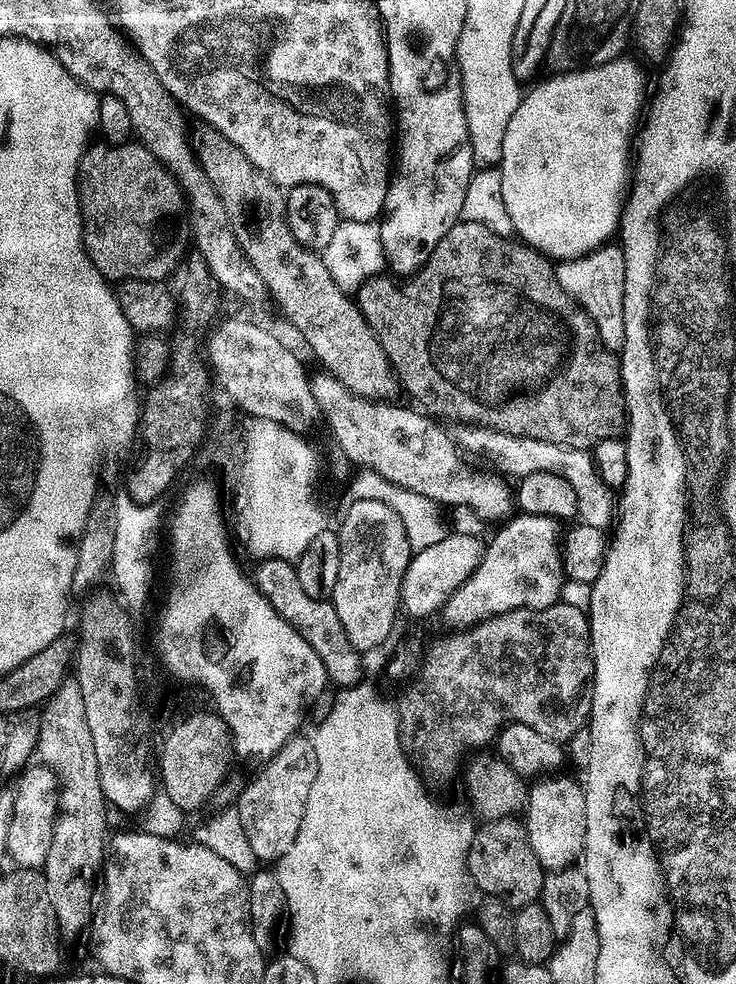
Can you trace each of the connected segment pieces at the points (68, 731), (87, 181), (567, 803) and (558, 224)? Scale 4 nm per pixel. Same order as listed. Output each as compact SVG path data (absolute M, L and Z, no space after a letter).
M64 679L43 705L36 752L56 775L58 785L58 815L50 838L52 856L46 854L44 876L52 876L52 872L91 872L94 878L99 877L106 860L110 808L104 798L98 774L98 754L94 754L94 738L90 726L86 726L86 706L77 679Z
M103 142L89 147L80 160L80 223L84 225L84 246L88 250L96 269L109 282L119 282L127 278L144 277L149 280L167 281L168 275L176 268L176 260L183 261L186 251L180 243L184 236L176 232L172 240L168 237L168 227L185 227L186 197L175 176L161 164L150 149L139 142L129 142L109 146Z
M555 776L541 779L544 780L541 784L533 783L529 787L526 815L522 820L528 831L530 846L534 846L534 854L538 854L540 864L546 870L575 865L581 859L586 838L586 798L583 787L577 781L575 784L564 776Z
M617 58L605 64L576 66L573 72L560 72L557 76L542 81L533 92L523 93L518 110L514 110L514 118L510 118L510 126L506 128L506 138L502 142L502 158L498 169L502 174L502 200L512 223L512 232L525 244L535 248L537 252L543 252L553 261L573 260L586 255L587 252L603 248L617 235L620 227L620 214L624 210L626 193L630 188L630 157L634 152L634 137L637 135L638 125L646 108L644 72L634 61L624 59Z

